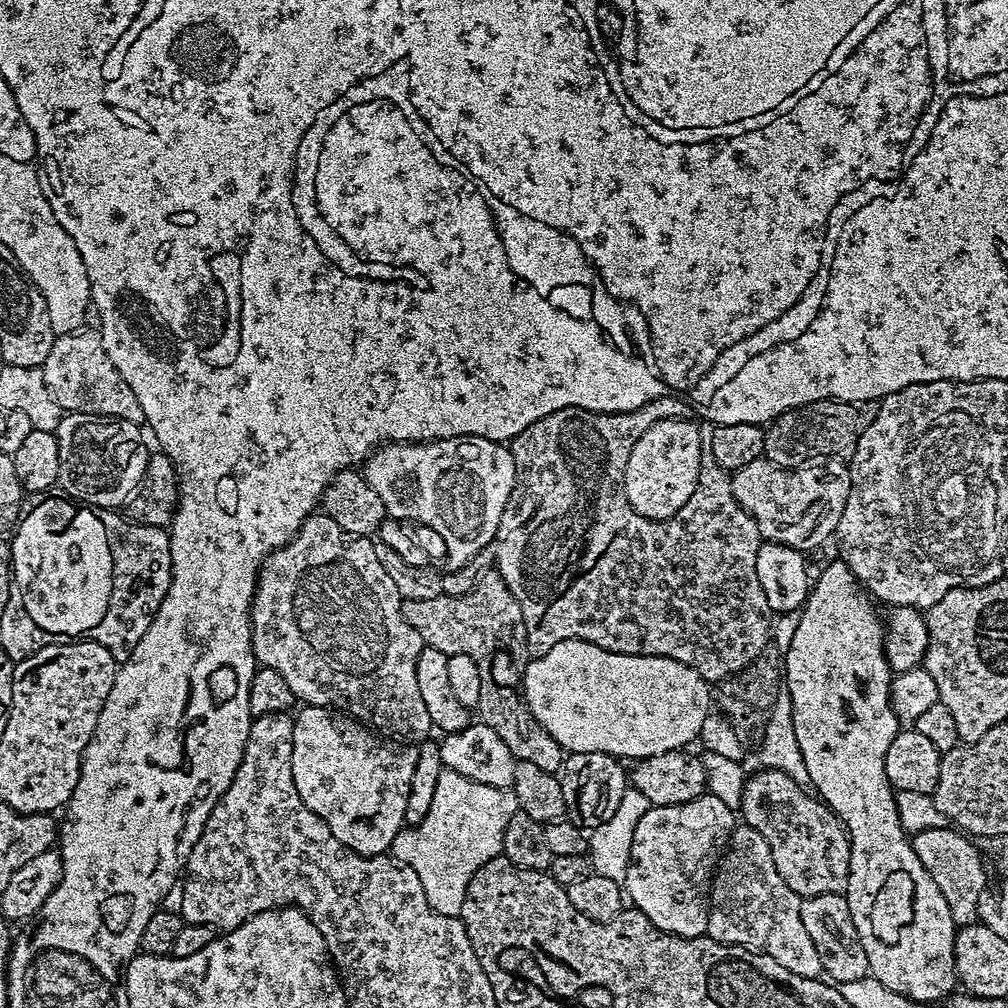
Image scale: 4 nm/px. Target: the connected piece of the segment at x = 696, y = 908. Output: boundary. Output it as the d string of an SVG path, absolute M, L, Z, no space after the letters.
M711 794L678 806L649 806L634 830L630 866L622 885L631 907L646 914L663 932L687 937L705 935L712 874L737 826L733 808Z

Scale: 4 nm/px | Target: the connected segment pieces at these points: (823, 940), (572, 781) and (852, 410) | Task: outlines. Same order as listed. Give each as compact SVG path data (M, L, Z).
M839 892L805 896L800 902L802 923L806 925L806 934L814 941L814 950L818 950L818 962L824 967L823 975L837 985L846 982L858 982L858 978L869 975L866 962L866 950L858 938L854 918L850 914L847 895Z
M573 752L563 757L558 775L567 819L591 830L613 816L614 810L618 810L618 802L622 802L622 794L630 786L629 773L620 764L623 763L617 757L605 752Z
M819 400L801 408L791 408L764 428L763 459L779 468L797 468L799 464L822 456L851 458L858 446L858 438L862 438L866 426L874 422L877 407L874 400L859 404L849 400Z

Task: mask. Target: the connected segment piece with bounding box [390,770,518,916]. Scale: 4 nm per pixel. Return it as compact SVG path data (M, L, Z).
M446 770L438 778L434 802L430 802L426 818L418 825L400 829L392 843L391 855L422 878L426 902L438 914L459 916L470 878L486 862L501 855L506 822L517 811L516 796L509 789L482 786L482 782Z

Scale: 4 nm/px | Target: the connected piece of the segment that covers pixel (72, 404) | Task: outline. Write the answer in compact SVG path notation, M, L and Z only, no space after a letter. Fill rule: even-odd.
M88 331L57 336L54 346L50 346L50 355L42 366L50 394L54 394L58 406L65 413L85 412L95 416L113 416L116 420L143 425L142 406L134 390L130 390L130 386L126 386L126 378L114 370L114 362L110 362L110 354L106 354L106 346L99 331Z

